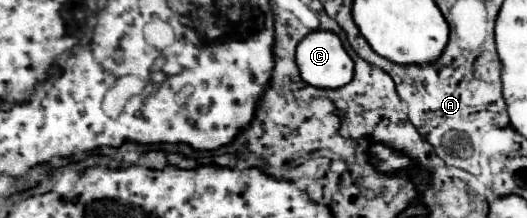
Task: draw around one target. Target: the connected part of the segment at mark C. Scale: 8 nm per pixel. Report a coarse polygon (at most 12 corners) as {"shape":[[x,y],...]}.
{"shape":[[315,30],[297,46],[301,78],[325,90],[353,80],[337,34]]}

